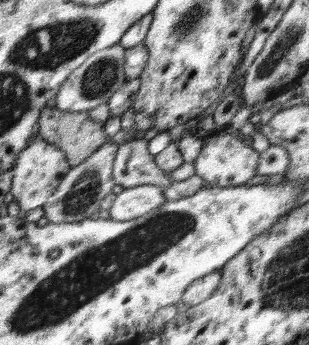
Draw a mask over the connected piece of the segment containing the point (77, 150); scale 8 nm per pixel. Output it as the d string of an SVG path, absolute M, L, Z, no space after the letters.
M53 104L44 110L39 137L60 146L68 153L72 166L76 167L110 139L105 124L92 121L89 111L69 113Z

